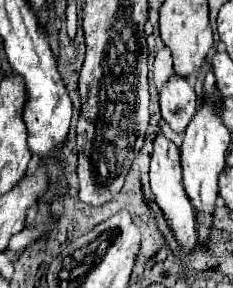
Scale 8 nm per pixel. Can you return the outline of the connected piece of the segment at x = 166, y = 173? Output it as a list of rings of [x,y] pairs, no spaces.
[[[161,133],[155,139],[155,149],[151,155],[151,169],[149,169],[149,185],[151,185],[151,193],[153,193],[153,201],[159,205],[159,209],[163,211],[163,217],[175,237],[175,241],[181,247],[181,257],[185,257],[187,253],[191,253],[197,245],[197,229],[195,229],[195,213],[193,207],[183,191],[183,181],[181,181],[181,161],[179,161],[179,147],[165,139]]]

